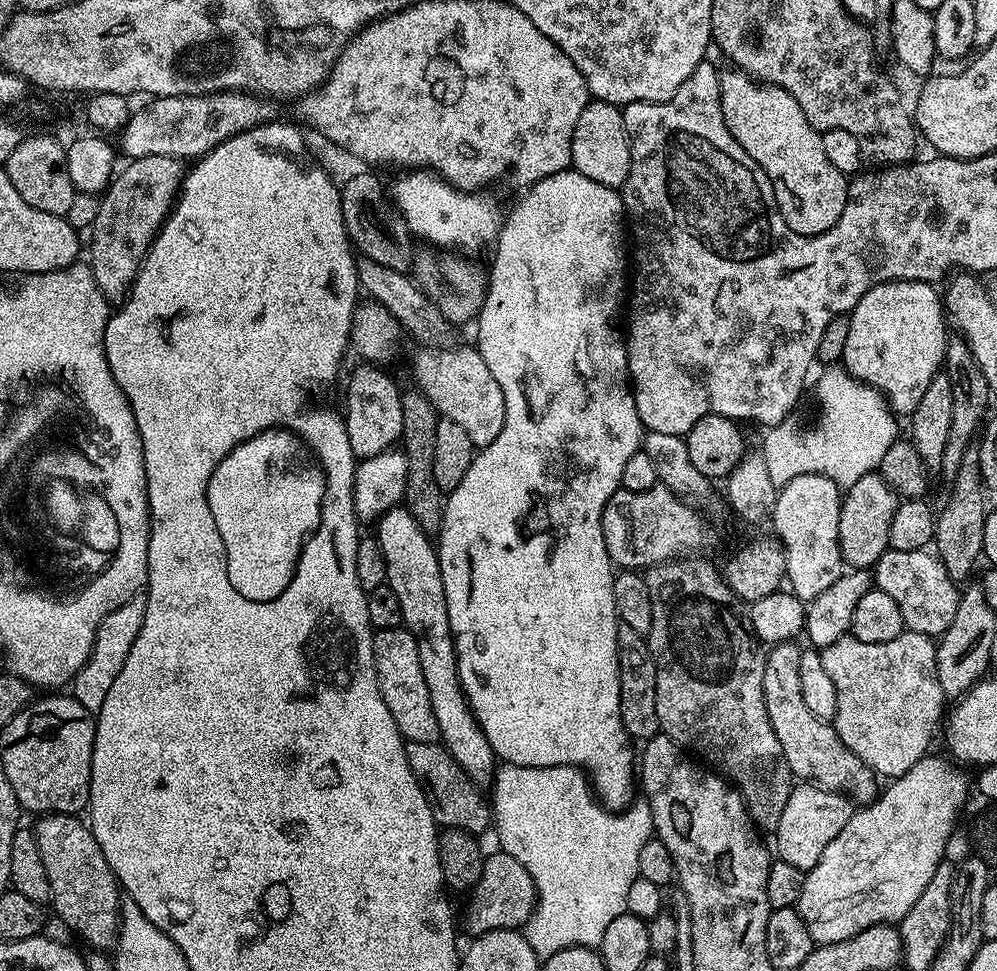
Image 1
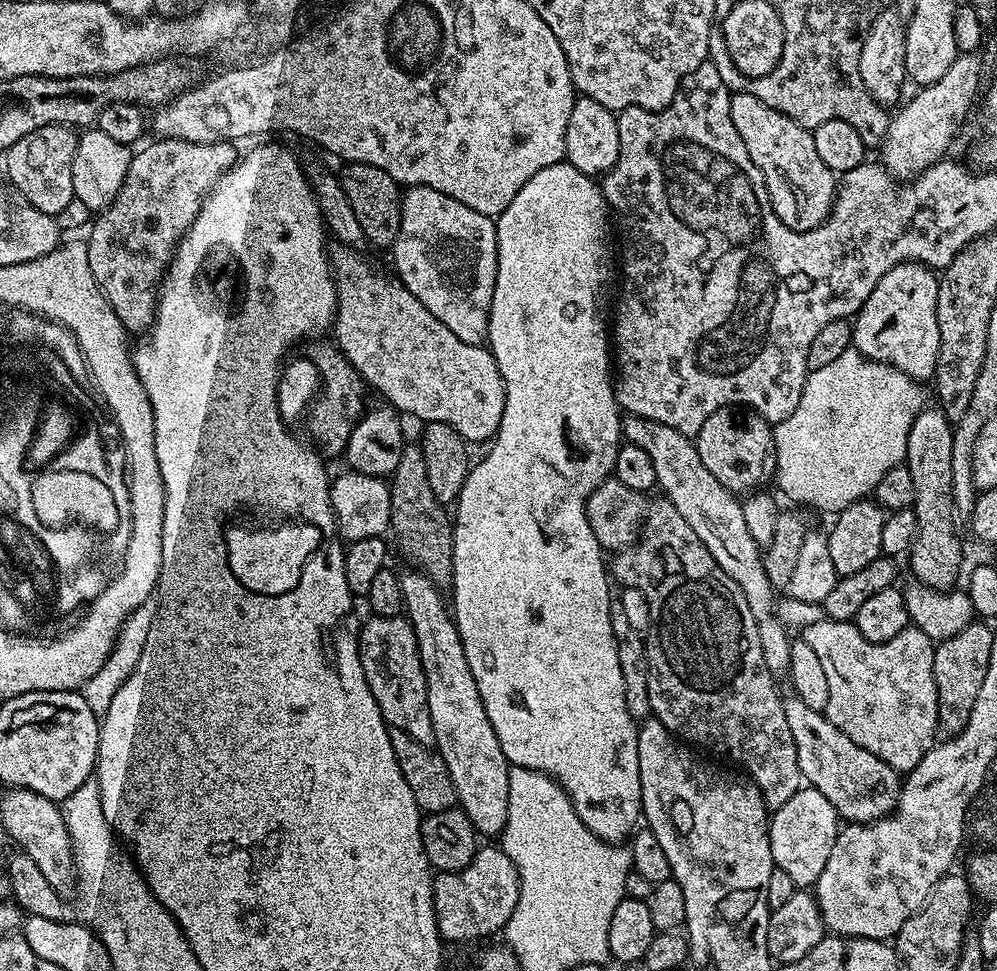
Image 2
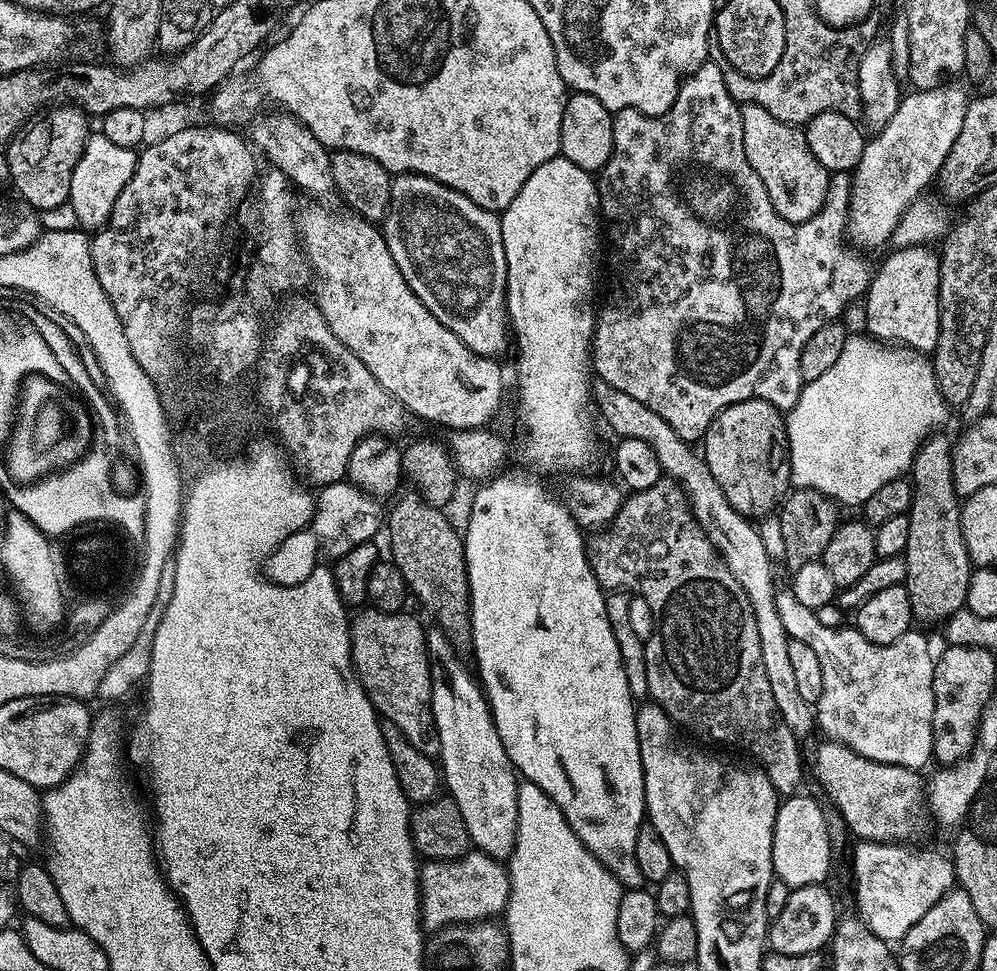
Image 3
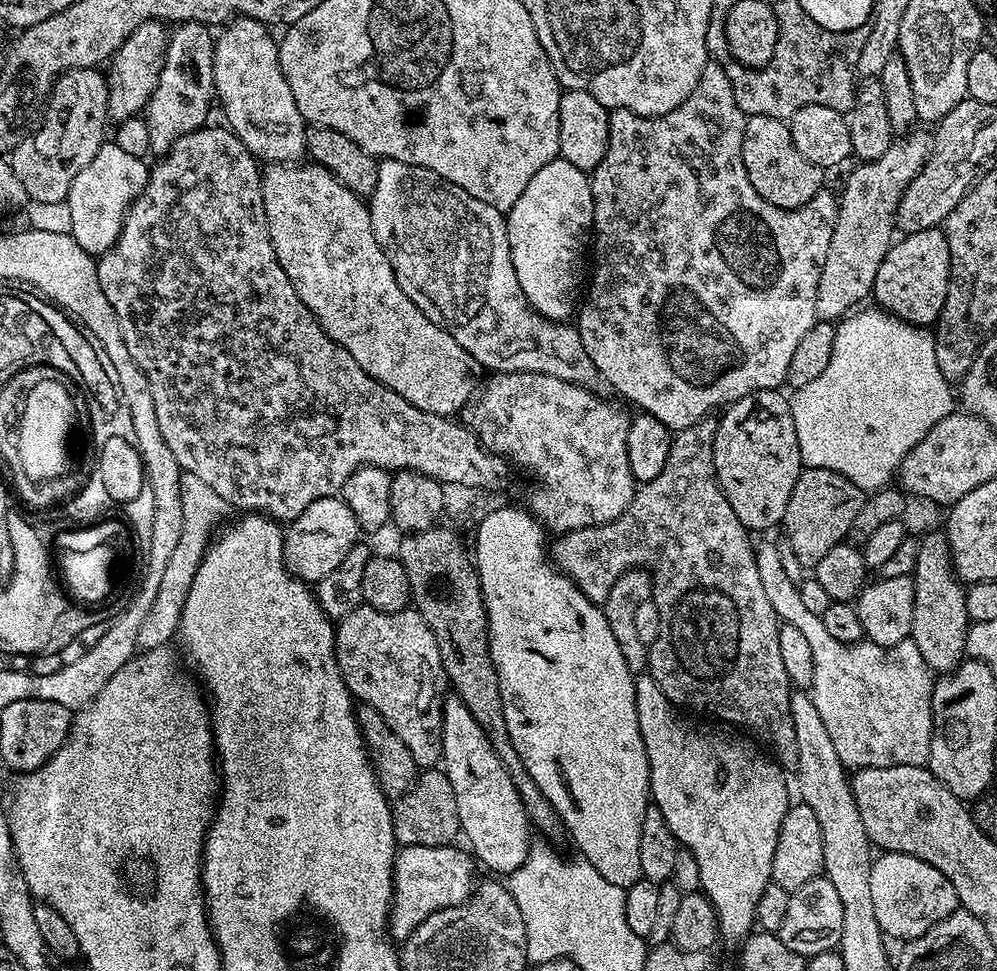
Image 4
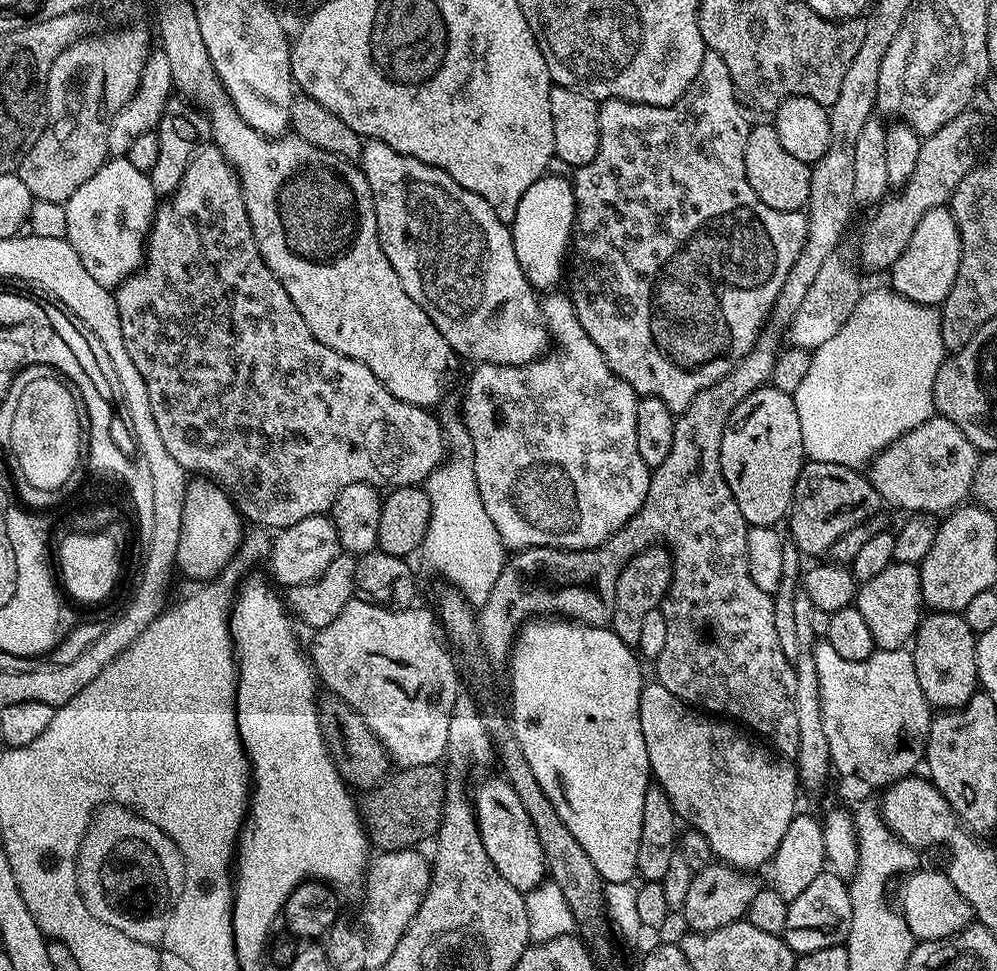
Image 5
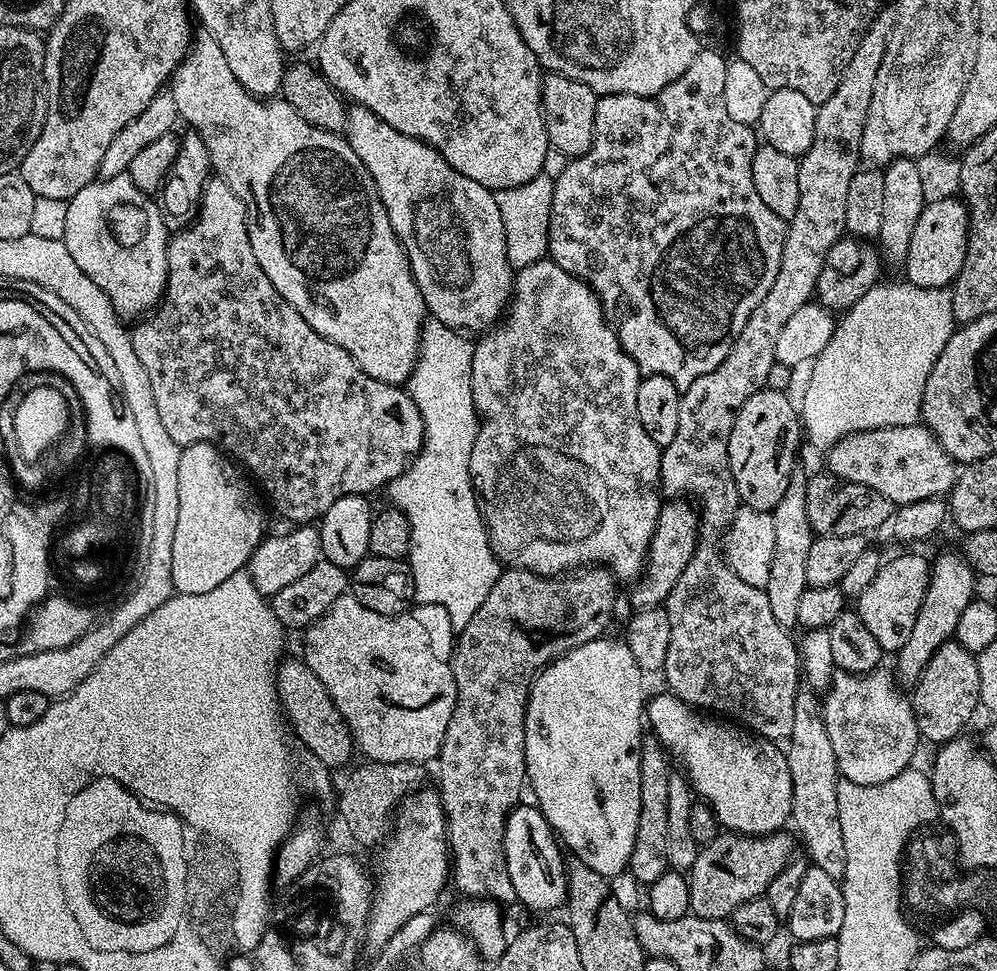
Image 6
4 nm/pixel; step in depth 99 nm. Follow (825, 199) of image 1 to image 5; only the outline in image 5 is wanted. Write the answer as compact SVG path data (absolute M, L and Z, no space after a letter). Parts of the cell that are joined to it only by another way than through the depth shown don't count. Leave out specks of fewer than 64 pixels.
M753 123L746 138L746 178L750 186L754 186L754 194L770 206L770 210L783 212L799 212L805 207L810 198L811 167L806 162L794 158L782 147L775 127L771 123Z

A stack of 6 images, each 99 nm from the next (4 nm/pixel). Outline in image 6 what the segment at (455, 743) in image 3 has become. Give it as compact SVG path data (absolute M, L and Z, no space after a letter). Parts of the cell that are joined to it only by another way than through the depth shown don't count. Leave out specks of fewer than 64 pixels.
M521 803L506 818L506 830L504 831L506 870L510 870L510 883L514 885L514 894L519 903L524 903L526 907L533 908L536 912L552 912L559 904L561 907L568 898L568 869L566 859L564 860L565 853L562 851L562 845L556 833L546 822L539 807L529 804Z

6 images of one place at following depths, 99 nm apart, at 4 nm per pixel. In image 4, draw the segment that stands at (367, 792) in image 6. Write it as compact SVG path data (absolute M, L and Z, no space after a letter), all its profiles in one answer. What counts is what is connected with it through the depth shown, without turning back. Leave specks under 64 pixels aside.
M424 770L416 777L412 789L405 796L395 801L392 809L394 834L401 845L417 844L418 846L449 846L455 836L461 835L458 818L458 802L454 802L454 786L450 786L450 778L442 770Z

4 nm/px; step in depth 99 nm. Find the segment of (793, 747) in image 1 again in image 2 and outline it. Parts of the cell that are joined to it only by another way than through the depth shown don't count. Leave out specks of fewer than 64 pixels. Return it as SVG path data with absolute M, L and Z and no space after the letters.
M785 695L783 701L786 723L790 726L790 734L794 736L794 750L798 752L800 774L807 787L816 788L818 794L824 795L830 806L834 806L837 817L849 824L872 824L875 820L889 816L900 797L901 773L895 772L890 765L882 762L882 758L870 754L870 750L862 750L858 742L850 742L850 738L846 738L846 734L838 730L838 726L830 723L827 716L810 710L810 706L806 706L806 702L802 702L796 695Z

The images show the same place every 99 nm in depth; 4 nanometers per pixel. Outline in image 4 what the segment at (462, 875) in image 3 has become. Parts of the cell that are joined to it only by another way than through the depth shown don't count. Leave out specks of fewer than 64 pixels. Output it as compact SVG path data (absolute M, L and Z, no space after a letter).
M406 844L397 851L392 867L392 911L388 914L388 930L393 941L407 940L430 914L463 904L472 895L478 883L478 864L463 847L456 847Z

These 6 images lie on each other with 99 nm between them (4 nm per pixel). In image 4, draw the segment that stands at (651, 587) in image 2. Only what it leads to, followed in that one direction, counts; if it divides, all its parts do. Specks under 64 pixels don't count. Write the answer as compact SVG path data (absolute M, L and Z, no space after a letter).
M705 418L694 422L692 426L679 429L673 435L670 458L666 458L666 466L662 466L662 474L658 474L658 478L637 487L630 506L626 506L622 515L605 524L595 524L589 528L579 528L573 532L557 535L555 537L556 542L553 546L551 543L550 546L550 559L564 575L575 582L577 588L589 594L608 592L610 586L614 586L617 575L626 568L647 569L652 578L652 600L658 606L658 618L660 619L658 638L648 649L647 675L654 678L654 682L660 687L662 694L666 694L670 703L684 710L693 708L696 712L705 712L708 716L717 716L718 719L725 720L725 722L720 722L728 726L735 726L737 729L745 728L749 732L745 732L749 737L755 738L761 745L769 744L772 747L770 749L771 755L781 768L794 770L798 766L798 741L794 739L794 718L790 714L790 698L794 690L788 681L786 666L782 666L782 653L778 650L780 624L774 614L774 606L770 606L766 594L762 591L762 582L758 578L754 543L752 544L751 540L753 537L744 528L742 522L738 520L737 515L734 514L734 509L727 501L726 494L723 493L723 488L716 477L714 458L716 425L715 419Z

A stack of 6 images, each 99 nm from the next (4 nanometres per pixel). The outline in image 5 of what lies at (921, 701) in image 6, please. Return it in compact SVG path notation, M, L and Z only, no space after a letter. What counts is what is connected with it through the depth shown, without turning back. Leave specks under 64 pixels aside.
M929 611L916 627L910 651L918 674L918 686L922 686L922 694L933 709L960 708L978 690L976 637L977 633L966 626L963 615L958 612Z

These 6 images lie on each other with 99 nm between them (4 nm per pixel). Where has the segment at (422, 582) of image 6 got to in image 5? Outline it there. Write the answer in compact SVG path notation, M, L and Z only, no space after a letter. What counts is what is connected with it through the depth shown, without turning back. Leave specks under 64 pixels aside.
M459 415L443 417L442 427L446 437L446 455L443 464L428 476L426 491L430 498L430 522L433 526L448 524L448 540L452 544L425 543L422 557L444 579L441 581L459 590L469 604L479 606L486 602L486 598L490 598L490 590L494 590L494 582L498 582L498 574L502 574L506 549L498 530L494 530L494 522L490 522L490 514L486 514L486 506L482 506L482 494L478 494L478 482L474 478L474 442L463 419Z

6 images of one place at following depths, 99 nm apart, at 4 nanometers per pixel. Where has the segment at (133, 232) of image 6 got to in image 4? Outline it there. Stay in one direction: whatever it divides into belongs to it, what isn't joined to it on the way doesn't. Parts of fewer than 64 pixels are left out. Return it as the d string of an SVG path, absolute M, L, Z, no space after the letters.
M106 142L98 150L98 154L94 154L94 159L90 161L90 166L86 166L86 170L82 170L82 174L78 174L78 178L74 178L74 186L70 186L70 194L67 202L71 211L71 235L78 242L78 246L82 246L82 250L86 250L93 258L99 258L105 252L109 252L116 245L116 239L120 237L120 231L124 225L124 219L128 213L128 207L139 198L142 190L148 181L149 165L134 154L126 154L126 150L122 150L122 146L118 146L115 142Z

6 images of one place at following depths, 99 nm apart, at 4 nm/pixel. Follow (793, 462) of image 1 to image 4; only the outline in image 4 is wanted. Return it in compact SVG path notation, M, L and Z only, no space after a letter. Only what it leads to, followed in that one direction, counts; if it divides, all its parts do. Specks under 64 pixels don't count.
M879 306L871 307L865 312L853 311L851 315L841 319L836 324L834 352L830 354L830 362L827 363L826 370L822 370L822 374L818 378L814 378L814 382L810 382L810 386L795 389L790 400L803 463L809 468L834 470L838 474L850 478L850 482L854 482L854 486L858 486L865 494L879 492L881 488L885 487L891 481L888 479L891 476L893 479L899 473L900 463L906 458L906 454L910 450L914 450L914 446L918 446L918 442L922 442L922 438L926 438L926 434L930 434L930 430L934 430L934 426L938 426L938 422L942 422L942 418L946 418L954 411L953 389L952 392L948 389L951 388L950 382L938 370L938 358L934 358L935 335L927 327L919 324L908 324L907 321L900 320L891 312L885 312Z

